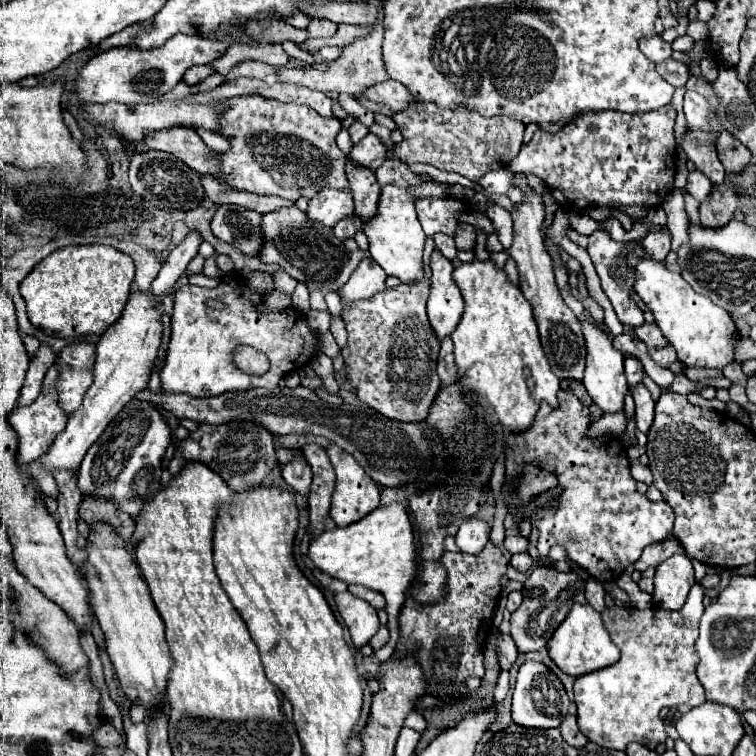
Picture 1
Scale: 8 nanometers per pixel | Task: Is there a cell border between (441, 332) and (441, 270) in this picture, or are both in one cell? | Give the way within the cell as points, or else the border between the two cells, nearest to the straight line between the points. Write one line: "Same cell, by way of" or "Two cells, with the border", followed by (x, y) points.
Same cell, by way of (449, 321), (444, 309)

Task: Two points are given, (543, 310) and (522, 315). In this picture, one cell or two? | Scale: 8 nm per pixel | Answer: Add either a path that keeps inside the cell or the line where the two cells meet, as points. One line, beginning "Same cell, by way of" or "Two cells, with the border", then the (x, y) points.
Two cells, with the border (519, 285), (526, 300), (533, 305), (533, 315), (539, 330), (541, 345), (550, 363), (552, 372), (561, 379)

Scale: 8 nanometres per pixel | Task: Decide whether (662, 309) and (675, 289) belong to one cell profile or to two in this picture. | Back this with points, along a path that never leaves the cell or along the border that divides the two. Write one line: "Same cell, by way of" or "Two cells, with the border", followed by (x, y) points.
Same cell, by way of (672, 299)

